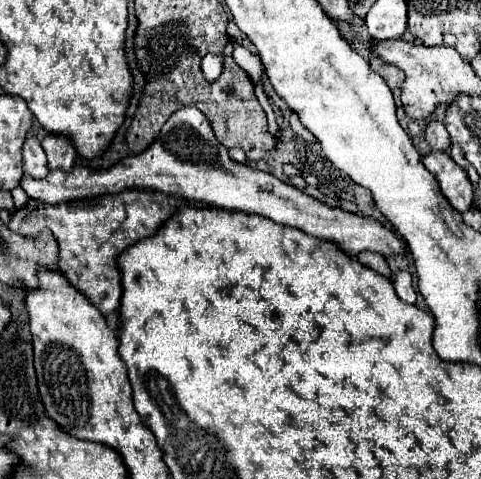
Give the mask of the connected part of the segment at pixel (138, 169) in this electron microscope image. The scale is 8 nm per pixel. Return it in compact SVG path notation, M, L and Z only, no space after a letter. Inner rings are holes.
M196 107L178 109L162 127L158 139L140 155L130 155L106 171L90 171L88 167L74 167L70 173L50 171L44 179L34 179L24 173L20 187L28 197L48 205L70 203L78 199L92 199L106 193L122 193L124 189L150 189L166 195L182 197L196 203L222 207L228 211L242 211L268 217L280 225L296 227L308 235L334 241L346 253L358 255L360 251L376 251L384 257L404 255L404 241L382 223L328 207L326 203L298 191L296 187L280 181L278 177L252 169L244 163L234 163L228 151L218 143L212 133L210 121Z

